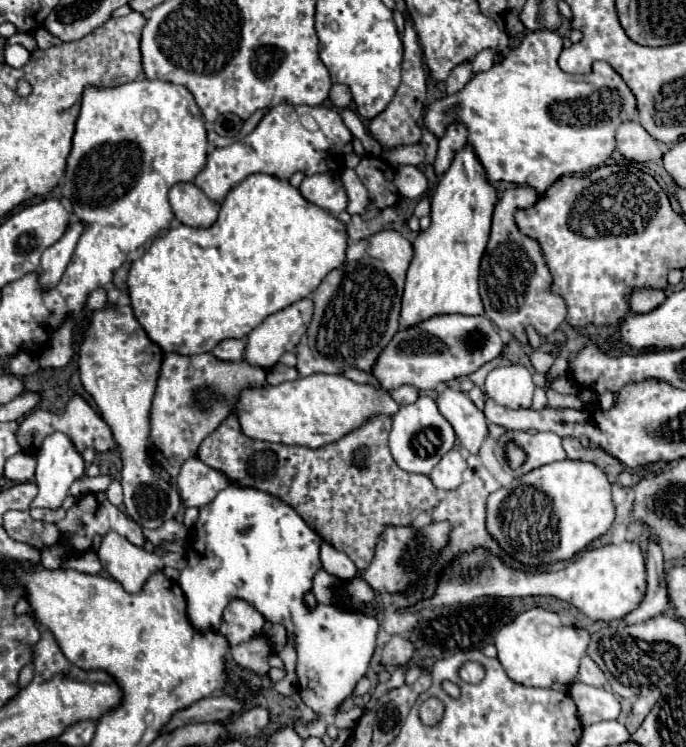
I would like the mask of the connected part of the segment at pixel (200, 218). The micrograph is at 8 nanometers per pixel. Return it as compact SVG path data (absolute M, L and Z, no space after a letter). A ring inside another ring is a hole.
M177 183L169 191L169 203L175 217L189 227L211 227L217 219L217 207L193 183Z

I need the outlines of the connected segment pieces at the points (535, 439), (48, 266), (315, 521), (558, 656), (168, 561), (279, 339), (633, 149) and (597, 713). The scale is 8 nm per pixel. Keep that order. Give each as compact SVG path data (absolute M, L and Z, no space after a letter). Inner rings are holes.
M507 431L501 439L497 439L495 455L497 455L499 463L505 467L505 471L511 473L513 477L521 477L521 475L529 473L531 469L537 469L541 465L561 461L567 457L561 447L561 437L557 437L555 433L527 433L527 431ZM509 443L517 445L525 451L527 457L525 457L523 465L519 465L519 467L509 465L509 457L507 457Z
M71 217L67 233L55 245L45 249L45 253L41 257L41 271L39 271L39 285L43 291L51 291L61 281L83 231L85 231L85 227L83 227L81 219Z
M229 415L217 431L201 441L197 457L209 467L223 471L235 485L277 495L291 505L301 519L323 537L323 541L345 553L357 569L363 571L373 561L375 547L385 533L385 527L411 525L419 513L429 511L439 503L437 489L429 477L407 473L397 467L387 445L389 431L391 417L375 415L339 441L311 449L249 439L241 433L237 415ZM357 447L363 447L365 453L369 453L367 469L351 465Z
M533 607L519 613L511 623L503 625L495 635L497 659L505 673L521 685L551 687L553 683L569 685L579 673L579 661L585 655L589 633L581 627L565 625L555 611Z
M109 531L109 533L101 539L97 557L99 557L103 569L105 569L115 581L119 581L119 583L125 587L127 593L137 593L137 591L141 591L141 587L143 587L143 583L147 581L147 577L149 577L151 573L163 569L165 565L175 567L175 569L179 569L179 571L185 567L185 555L181 555L181 553L167 553L165 557L157 557L155 553L149 553L149 551L145 551L145 549L141 549L141 547L135 547L133 543L129 543L125 537L117 535L115 531Z
M305 297L289 307L285 307L283 311L277 311L273 315L269 315L259 327L255 327L249 337L247 337L247 353L245 353L245 359L251 363L251 365L257 365L257 367L273 367L279 357L287 351L295 351L295 347L299 345L301 337L305 335L307 331L307 325L313 317L313 299Z
M637 121L623 123L617 129L617 151L633 161L639 163L659 163L663 159L663 147L657 139L653 139Z
M575 681L569 687L569 695L573 697L573 701L577 705L579 719L583 725L617 719L621 713L619 699L611 691L605 691L599 687L589 687L581 681Z

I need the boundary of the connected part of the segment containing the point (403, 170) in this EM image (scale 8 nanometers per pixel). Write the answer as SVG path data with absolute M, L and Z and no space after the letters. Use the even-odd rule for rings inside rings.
M403 165L397 169L395 185L399 189L399 195L405 199L417 199L417 197L423 197L427 193L425 175L413 165Z

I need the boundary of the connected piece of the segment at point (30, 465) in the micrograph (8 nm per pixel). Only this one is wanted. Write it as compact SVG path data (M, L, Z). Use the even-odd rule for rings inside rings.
M17 453L13 457L7 459L5 463L5 477L17 483L25 483L25 481L33 481L35 475L35 467L37 467L37 457L31 453Z

